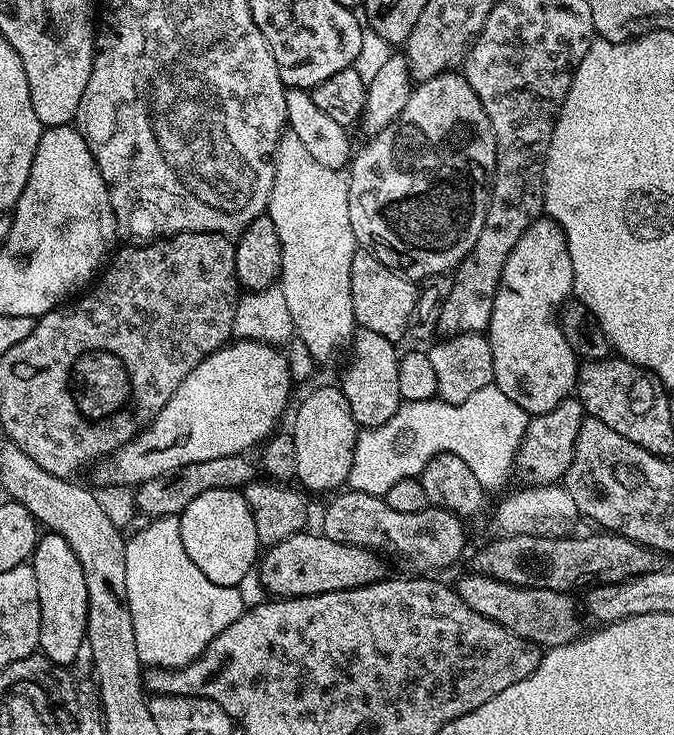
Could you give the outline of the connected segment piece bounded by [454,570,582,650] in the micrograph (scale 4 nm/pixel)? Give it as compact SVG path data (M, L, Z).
M468 570L460 581L455 581L454 587L462 602L470 606L470 610L478 610L478 614L498 622L498 626L506 626L506 630L518 634L518 638L526 638L537 646L548 650L563 648L581 635L581 613L577 601L575 604L569 593L545 588L523 588L498 578L483 576L475 570Z

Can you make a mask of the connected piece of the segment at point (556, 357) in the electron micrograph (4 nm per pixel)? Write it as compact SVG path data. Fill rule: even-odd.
M541 218L535 220L518 238L518 246L510 250L510 258L506 258L506 266L502 270L500 285L496 288L494 310L490 314L488 331L486 333L490 342L490 350L494 354L495 386L510 398L510 402L518 402L523 412L529 417L541 416L558 402L569 399L576 386L576 369L578 357L574 350L570 350L570 342L562 338L560 329L560 306L573 295L572 267L570 266L570 250L564 240L564 229L553 220Z

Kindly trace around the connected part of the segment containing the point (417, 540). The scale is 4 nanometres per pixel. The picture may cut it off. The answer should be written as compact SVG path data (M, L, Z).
M340 490L331 497L332 500L324 508L324 528L322 534L328 539L333 539L334 542L348 543L350 546L379 550L381 553L393 552L396 556L401 556L410 567L413 568L413 573L416 574L436 574L439 568L448 568L460 555L464 552L464 524L465 521L461 517L455 516L453 512L447 512L445 508L433 508L431 506L418 510L414 514L402 514L399 510L390 510L390 506L385 502L383 496L375 496L374 494L366 494L359 490Z

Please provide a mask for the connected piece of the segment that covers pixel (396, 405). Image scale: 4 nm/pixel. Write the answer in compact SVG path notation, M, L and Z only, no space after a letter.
M357 327L351 341L352 357L344 368L344 381L339 381L339 388L344 392L346 402L350 402L350 414L361 429L374 430L382 422L390 422L400 409L401 399L398 390L398 366L401 353L396 352L397 345L391 340L374 334L374 330Z

